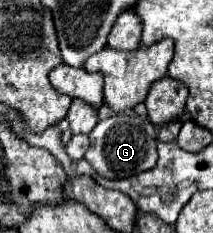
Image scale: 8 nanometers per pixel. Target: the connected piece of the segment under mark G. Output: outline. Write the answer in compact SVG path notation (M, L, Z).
M129 114L109 116L97 122L89 138L91 146L85 152L85 160L105 178L129 178L157 164L157 132L147 118Z

